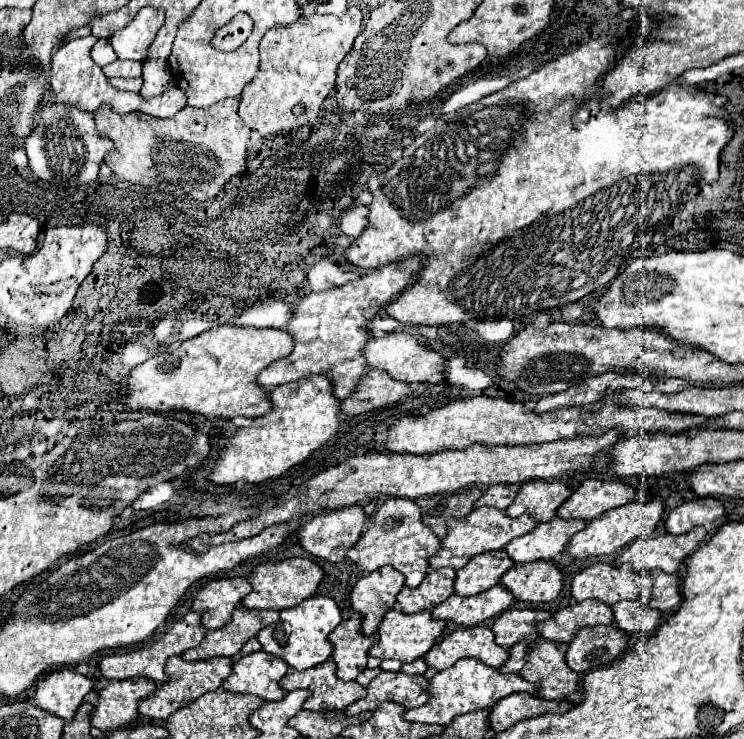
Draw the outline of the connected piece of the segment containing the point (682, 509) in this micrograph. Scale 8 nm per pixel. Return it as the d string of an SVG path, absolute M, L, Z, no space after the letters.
M697 498L691 502L685 502L669 512L665 518L665 530L669 534L685 534L693 526L705 526L713 520L721 518L725 514L725 508L715 498Z

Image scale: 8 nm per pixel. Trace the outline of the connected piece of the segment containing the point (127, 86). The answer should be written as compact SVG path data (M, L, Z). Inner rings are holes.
M113 78L113 80L109 80L109 82L113 82L115 88L139 92L139 90L141 90L141 84L143 84L143 78Z

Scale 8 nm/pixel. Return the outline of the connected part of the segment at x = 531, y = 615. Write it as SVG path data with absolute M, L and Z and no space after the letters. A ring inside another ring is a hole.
M505 610L501 616L493 622L493 634L495 642L503 648L509 648L511 644L519 640L537 640L539 632L535 630L535 624L541 620L547 620L551 614L545 610Z

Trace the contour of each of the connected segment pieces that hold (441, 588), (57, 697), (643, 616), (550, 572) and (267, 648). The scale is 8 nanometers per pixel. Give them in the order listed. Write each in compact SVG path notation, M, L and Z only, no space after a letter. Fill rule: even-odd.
M451 568L429 572L419 588L413 590L403 588L397 594L397 604L401 612L413 614L421 610L431 610L435 604L447 600L453 594L453 580L455 580L455 570Z
M69 668L55 670L35 684L35 704L63 720L71 720L83 698L93 690L93 682Z
M623 600L611 606L615 624L627 632L651 632L659 626L661 612L645 606L641 600Z
M529 562L509 568L499 584L503 584L517 600L551 602L563 588L563 574L553 562Z
M309 596L309 600L303 600L303 604L281 610L279 622L261 628L257 640L263 646L263 652L271 656L281 656L281 660L295 670L307 670L325 662L331 656L333 646L329 644L327 636L337 624L341 624L341 612L337 604L327 596Z

